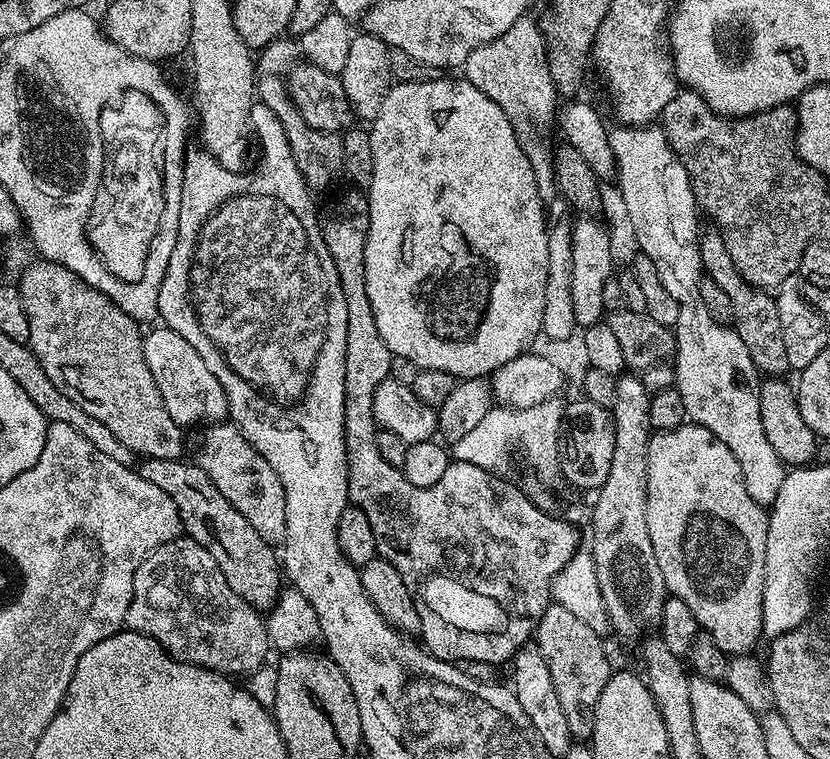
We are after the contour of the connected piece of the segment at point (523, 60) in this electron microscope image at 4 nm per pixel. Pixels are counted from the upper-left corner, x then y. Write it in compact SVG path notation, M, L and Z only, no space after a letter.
M531 18L514 22L506 34L498 34L490 42L478 46L462 65L463 79L470 81L490 102L502 106L502 114L510 118L514 134L534 170L534 182L541 200L557 199L554 144L548 141L548 127L553 127L558 116L558 93L548 65L548 49L541 25Z

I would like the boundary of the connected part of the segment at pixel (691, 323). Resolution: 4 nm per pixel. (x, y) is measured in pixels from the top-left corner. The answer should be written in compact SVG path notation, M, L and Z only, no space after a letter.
M616 126L609 131L608 141L616 159L614 180L620 183L620 200L624 203L632 236L639 251L654 262L662 287L678 302L678 322L674 326L674 386L682 394L686 417L691 423L710 430L718 442L726 442L726 450L742 466L742 478L746 490L750 490L750 498L771 506L778 498L778 490L782 490L786 465L774 454L774 446L770 446L766 430L762 430L762 414L758 410L760 380L754 362L750 362L746 342L738 338L735 328L714 322L706 306L702 306L702 294L698 294L702 275L702 216L696 207L686 166L674 154L660 126Z

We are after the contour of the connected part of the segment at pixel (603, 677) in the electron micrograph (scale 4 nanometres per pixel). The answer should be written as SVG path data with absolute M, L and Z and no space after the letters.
M555 602L549 603L534 633L534 642L538 650L542 650L542 658L546 658L558 702L566 714L566 726L570 726L570 734L576 742L591 741L598 698L602 698L602 690L606 690L606 682L614 671L600 640L603 640L601 633L590 630L569 605Z

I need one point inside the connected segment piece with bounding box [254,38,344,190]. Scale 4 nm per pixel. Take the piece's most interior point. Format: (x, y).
(319, 156)

